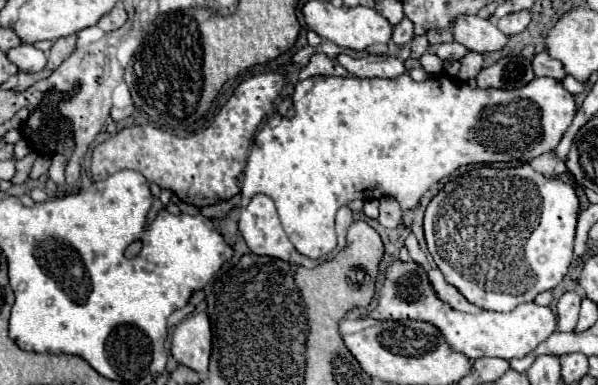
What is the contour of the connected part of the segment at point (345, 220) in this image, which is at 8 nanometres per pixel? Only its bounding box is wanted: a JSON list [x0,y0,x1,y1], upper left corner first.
[325,206,353,260]

